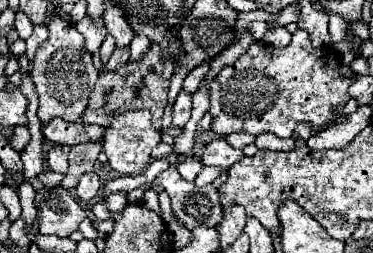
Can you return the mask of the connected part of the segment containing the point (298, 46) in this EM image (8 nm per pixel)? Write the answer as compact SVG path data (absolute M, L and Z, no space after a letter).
M298 30L286 48L274 48L256 40L230 66L224 66L210 84L210 114L212 132L228 136L232 132L248 132L258 136L272 132L280 138L290 138L296 126L306 122L310 126L324 126L334 112L348 100L348 86L356 74L344 76L342 62L326 48L314 48L308 32Z

